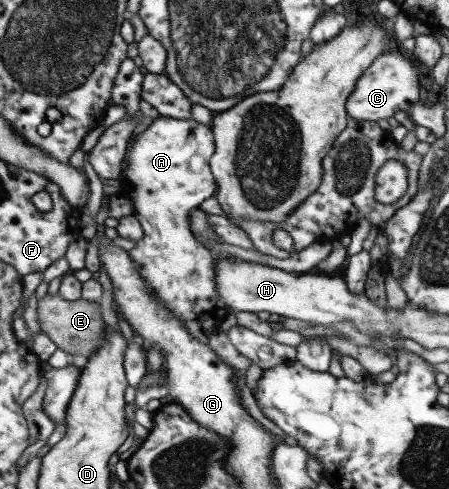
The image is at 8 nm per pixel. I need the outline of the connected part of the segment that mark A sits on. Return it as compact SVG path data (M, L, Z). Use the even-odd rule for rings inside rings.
M160 116L126 150L126 167L115 183L127 182L131 188L128 196L144 230L144 237L129 251L140 276L152 288L156 300L178 316L200 342L209 342L231 311L216 289L213 253L196 241L188 220L192 209L216 194L215 178L208 165L214 153L210 125Z

